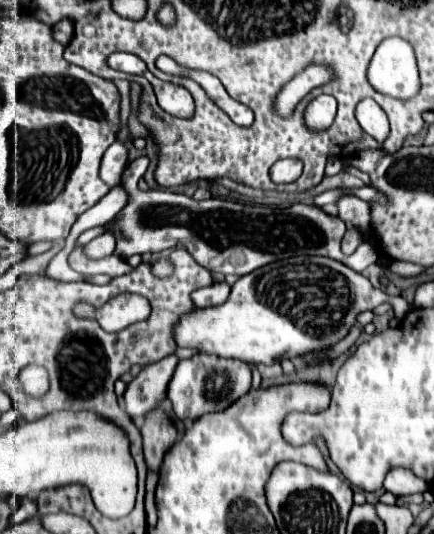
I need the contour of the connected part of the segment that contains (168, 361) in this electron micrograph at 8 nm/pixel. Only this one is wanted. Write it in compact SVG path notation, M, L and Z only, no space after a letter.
M168 355L148 367L142 367L142 371L128 383L124 401L126 401L126 413L130 417L140 417L140 415L144 417L146 413L162 405L176 363L178 357Z

